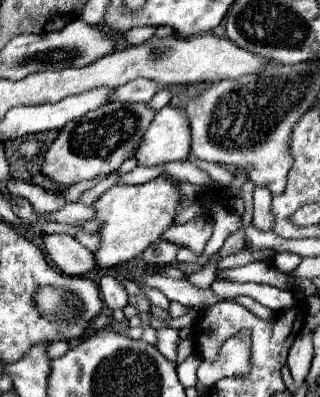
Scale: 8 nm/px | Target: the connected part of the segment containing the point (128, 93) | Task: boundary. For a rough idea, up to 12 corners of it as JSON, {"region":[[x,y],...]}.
{"region":[[136,79],[118,87],[114,101],[148,103],[160,85]]}

